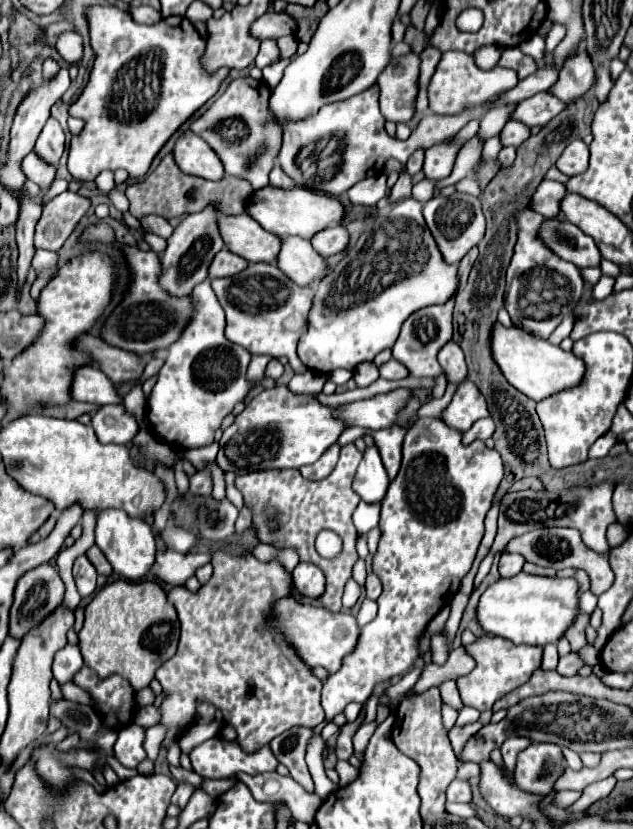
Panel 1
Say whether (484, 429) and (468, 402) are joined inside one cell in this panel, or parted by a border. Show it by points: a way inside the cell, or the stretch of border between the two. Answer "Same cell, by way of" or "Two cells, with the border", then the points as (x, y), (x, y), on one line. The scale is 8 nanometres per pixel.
Two cells, with the border (462, 433), (467, 432), (467, 430), (469, 430), (469, 428), (471, 428), (471, 426), (476, 421), (489, 417)

